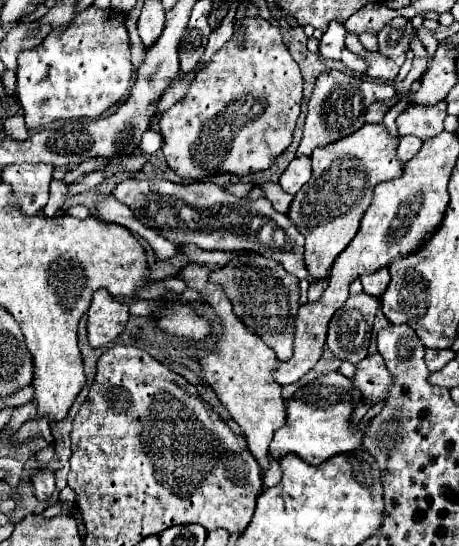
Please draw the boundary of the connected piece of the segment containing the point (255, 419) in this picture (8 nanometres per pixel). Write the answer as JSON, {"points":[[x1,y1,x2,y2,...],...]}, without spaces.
{"points":[[190,263,188,267,180,271,180,275,184,277,190,289,196,289,198,293,206,297,206,301,214,307,214,311,222,319,222,337,214,353,204,353,202,349,192,349,192,347,188,347,186,351,188,355,194,355,202,363,208,385,214,389,220,403,228,409,230,417,238,423,242,437,246,439,248,449,256,457,262,471,268,471,270,467,268,445,272,441,274,431,286,423,286,401,282,397,282,387,272,377,272,371,276,369,278,359,272,353,272,349,268,349,264,341,256,339,254,333,248,331,246,325,232,313,230,299,224,295,222,287,208,281,208,275,210,275,208,265]]}

